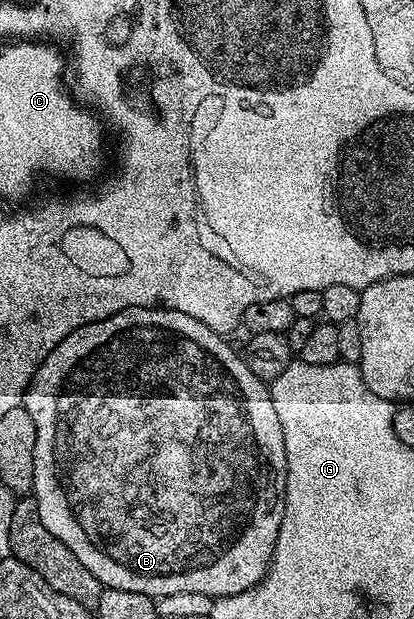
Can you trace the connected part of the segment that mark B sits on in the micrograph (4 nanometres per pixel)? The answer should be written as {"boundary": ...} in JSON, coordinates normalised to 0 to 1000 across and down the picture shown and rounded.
{"boundary":[[[394,498],[297,501],[283,507],[268,507],[263,514],[242,514],[234,520],[210,520],[208,525],[188,528],[186,533],[174,533],[169,543],[145,548],[145,554],[126,564],[121,575],[106,578],[106,586],[87,598],[77,619],[58,632],[53,653],[63,659],[63,666],[72,666],[87,693],[77,790],[101,847],[111,847],[111,853],[121,853],[121,859],[130,859],[130,866],[140,866],[140,872],[150,872],[150,879],[159,879],[159,885],[169,885],[169,892],[179,892],[179,898],[188,898],[188,905],[200,914],[217,918],[217,924],[227,924],[227,931],[237,931],[244,948],[285,950],[295,956],[343,956],[372,968],[391,963],[420,963],[420,956],[488,956],[488,963],[507,963],[519,969],[565,963],[575,956],[594,956],[638,935],[638,926],[657,908],[662,879],[671,872],[671,853],[681,847],[681,834],[686,832],[696,751],[691,750],[691,717],[681,704],[681,683],[671,679],[671,664],[662,661],[657,633],[643,622],[640,612],[614,607],[614,601],[604,601],[604,595],[589,586],[587,577],[572,567],[556,564],[548,551],[534,541],[519,540],[507,530],[498,530],[498,523],[488,523],[428,501]]]}

